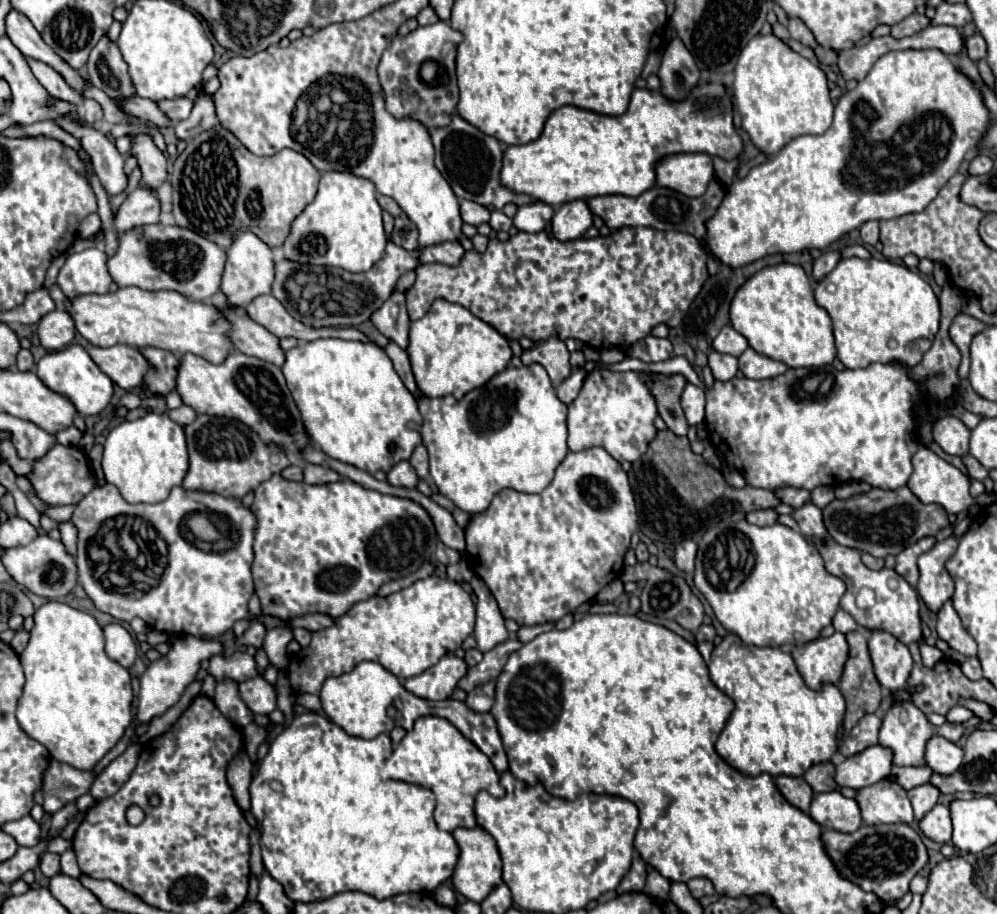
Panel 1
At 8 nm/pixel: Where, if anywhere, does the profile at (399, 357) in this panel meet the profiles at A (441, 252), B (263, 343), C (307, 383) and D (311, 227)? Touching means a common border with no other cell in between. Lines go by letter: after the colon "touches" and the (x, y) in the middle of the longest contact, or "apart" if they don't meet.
A: apart
B: apart
C: touches (397, 372)
D: apart

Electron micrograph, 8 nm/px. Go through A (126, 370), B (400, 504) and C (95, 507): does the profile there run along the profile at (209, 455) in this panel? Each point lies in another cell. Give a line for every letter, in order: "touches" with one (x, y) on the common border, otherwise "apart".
A: apart
B: touches (265, 480)
C: touches (210, 492)

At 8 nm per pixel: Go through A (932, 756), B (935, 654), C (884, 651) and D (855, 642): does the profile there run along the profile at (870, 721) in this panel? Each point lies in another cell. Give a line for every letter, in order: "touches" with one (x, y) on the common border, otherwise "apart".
A: apart
B: apart
C: apart
D: touches (858, 722)

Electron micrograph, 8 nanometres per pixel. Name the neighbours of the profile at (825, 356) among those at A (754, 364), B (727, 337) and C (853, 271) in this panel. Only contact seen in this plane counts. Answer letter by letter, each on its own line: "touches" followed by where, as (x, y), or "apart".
A: touches (768, 356)
B: touches (740, 333)
C: touches (829, 316)

